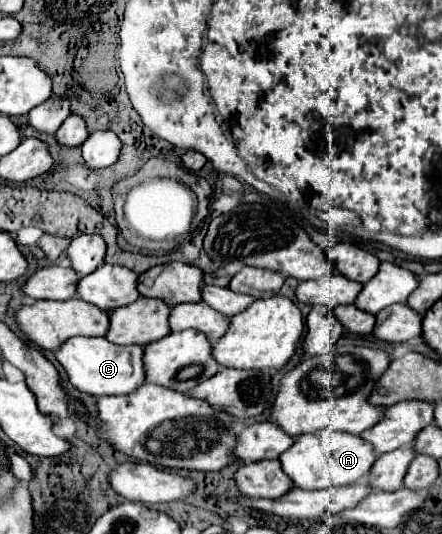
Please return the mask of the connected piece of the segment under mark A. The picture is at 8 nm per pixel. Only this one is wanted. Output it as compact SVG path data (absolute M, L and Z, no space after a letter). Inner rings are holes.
M324 429L296 437L294 445L280 455L280 465L282 471L292 479L296 489L330 489L364 481L374 459L376 455L372 451L372 445L360 441L360 435Z

